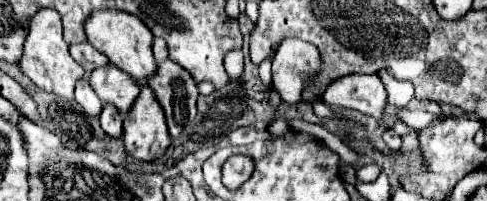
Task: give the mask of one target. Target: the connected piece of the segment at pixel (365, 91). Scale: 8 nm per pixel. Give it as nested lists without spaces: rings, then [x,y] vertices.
[[[347,75],[327,87],[323,101],[331,107],[373,115],[377,109],[385,109],[387,93],[377,75]]]

